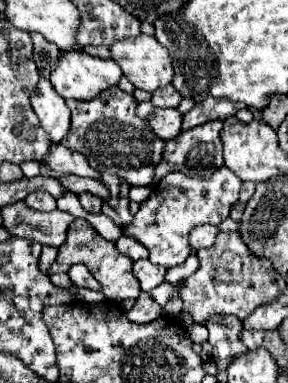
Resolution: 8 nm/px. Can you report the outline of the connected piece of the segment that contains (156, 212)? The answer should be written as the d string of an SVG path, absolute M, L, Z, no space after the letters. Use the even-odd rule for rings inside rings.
M221 166L213 172L211 178L183 176L179 172L167 174L153 190L153 194L141 202L139 212L133 216L133 222L123 226L123 234L135 238L149 250L149 260L153 264L171 268L183 264L191 254L189 232L199 224L219 226L229 218L231 206L239 200L241 180L233 176L227 166Z

